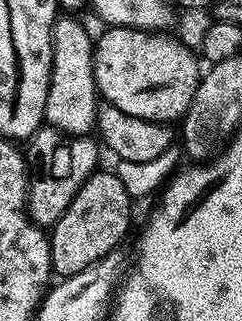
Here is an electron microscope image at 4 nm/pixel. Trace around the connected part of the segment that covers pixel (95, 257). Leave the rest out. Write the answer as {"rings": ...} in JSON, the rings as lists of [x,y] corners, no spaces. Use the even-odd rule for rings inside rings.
{"rings":[[[115,171],[103,172],[91,174],[81,191],[77,191],[73,203],[69,203],[65,215],[61,215],[59,222],[50,230],[51,267],[56,278],[77,275],[122,246],[123,236],[131,225],[133,198],[126,193]]]}

